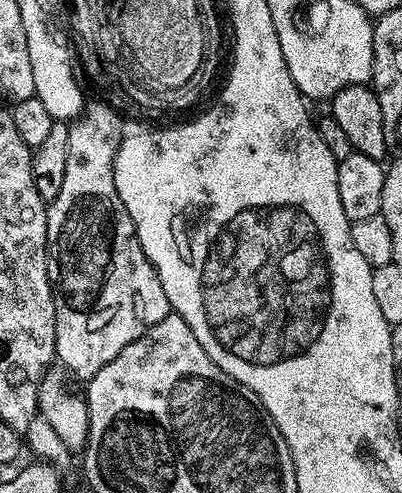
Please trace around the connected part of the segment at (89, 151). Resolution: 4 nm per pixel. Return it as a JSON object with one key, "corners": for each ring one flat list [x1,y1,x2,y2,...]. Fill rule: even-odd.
{"corners":[[96,101,91,105,92,102,68,125,66,173,58,195,46,209,46,256,54,266,50,280,53,288,52,301,56,304,55,360,61,361,74,376,81,377,81,382,84,383,91,381,95,373,102,371,102,367,106,367,106,363,110,363,110,359,114,359,114,355,122,351,122,347,134,343,134,339,138,339,170,312,156,269,146,259,136,238,136,225,124,210,124,204,120,202,120,196,116,194,114,187,112,164,122,145,122,117,104,101]]}

